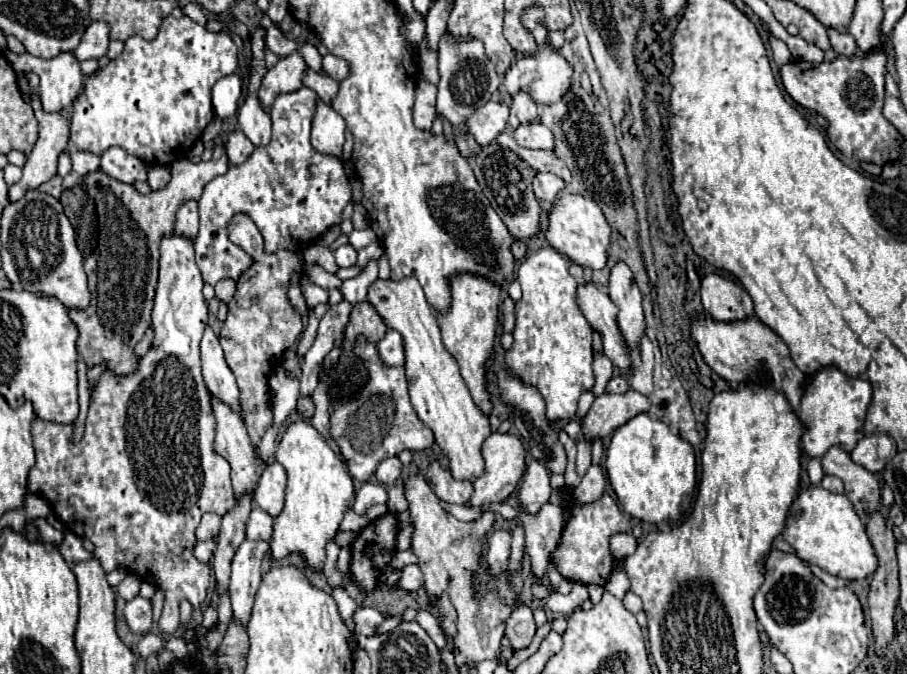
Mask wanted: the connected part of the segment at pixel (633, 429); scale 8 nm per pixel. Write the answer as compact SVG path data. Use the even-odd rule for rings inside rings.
M639 413L613 433L605 461L609 483L623 511L645 523L677 523L685 517L697 485L695 467L691 443L645 413Z

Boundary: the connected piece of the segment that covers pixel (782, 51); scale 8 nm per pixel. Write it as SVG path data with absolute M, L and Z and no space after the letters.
M761 19L761 25L763 25L763 29L765 29L765 33L769 35L769 45L771 45L771 53L773 53L773 61L777 63L777 65L783 65L783 63L787 63L787 61L791 61L791 53L789 53L789 49L787 49L787 45L781 41L781 39L777 39L773 33L771 33L771 29L769 29L769 25Z

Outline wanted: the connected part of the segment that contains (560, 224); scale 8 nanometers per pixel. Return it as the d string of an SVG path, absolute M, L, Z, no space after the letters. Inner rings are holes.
M559 193L557 201L553 203L553 211L549 213L549 227L545 231L547 243L555 247L559 253L567 255L573 263L577 263L583 269L603 269L609 259L609 245L611 245L611 227L607 225L607 219L603 217L603 211L595 201L583 195L569 195Z

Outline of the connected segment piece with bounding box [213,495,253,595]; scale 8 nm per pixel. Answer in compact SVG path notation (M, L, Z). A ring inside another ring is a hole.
M245 495L239 505L235 505L225 517L221 525L221 533L217 537L217 551L213 555L213 571L219 587L219 595L227 591L227 581L231 577L231 557L235 549L245 541L245 523L251 513L253 497Z

